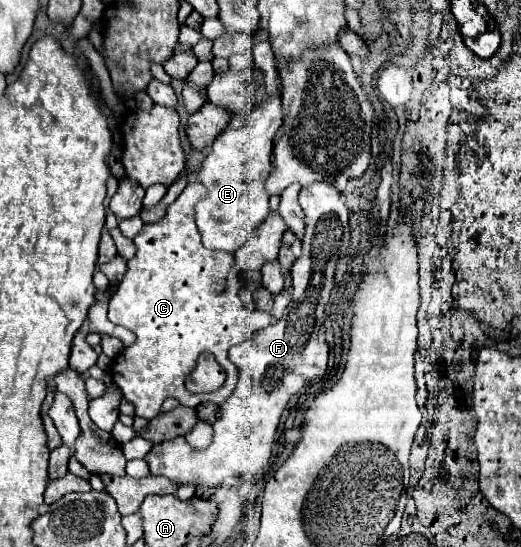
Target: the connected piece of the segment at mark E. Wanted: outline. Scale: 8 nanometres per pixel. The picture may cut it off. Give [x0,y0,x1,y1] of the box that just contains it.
[195,41,283,253]

